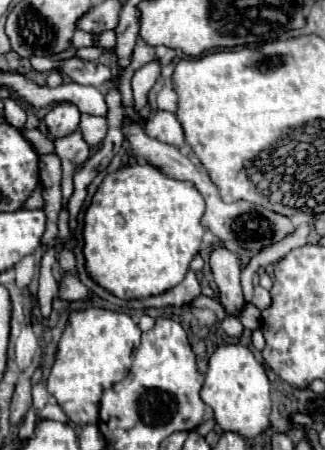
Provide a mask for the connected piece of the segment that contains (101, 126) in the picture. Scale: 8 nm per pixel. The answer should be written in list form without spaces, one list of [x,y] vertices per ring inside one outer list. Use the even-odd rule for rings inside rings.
[[[81,115],[81,123],[79,123],[83,137],[89,145],[99,145],[105,139],[107,133],[107,121],[105,117],[97,117],[97,115]]]

